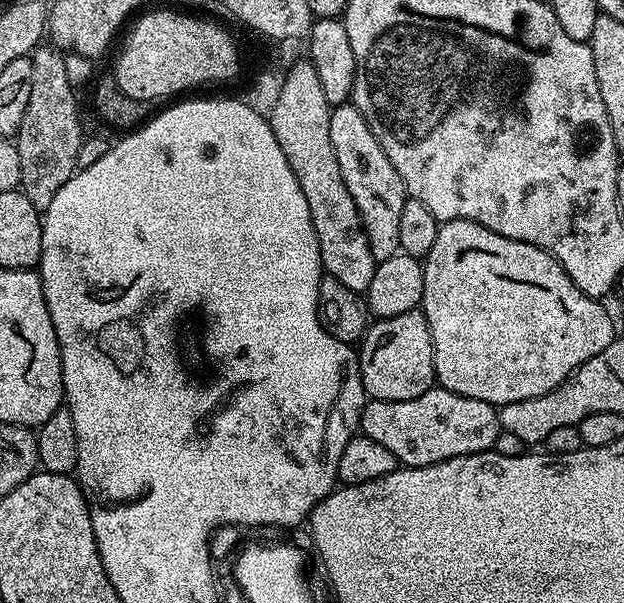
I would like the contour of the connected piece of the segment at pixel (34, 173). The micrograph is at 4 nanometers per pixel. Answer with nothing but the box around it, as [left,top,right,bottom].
[16,43,84,211]

